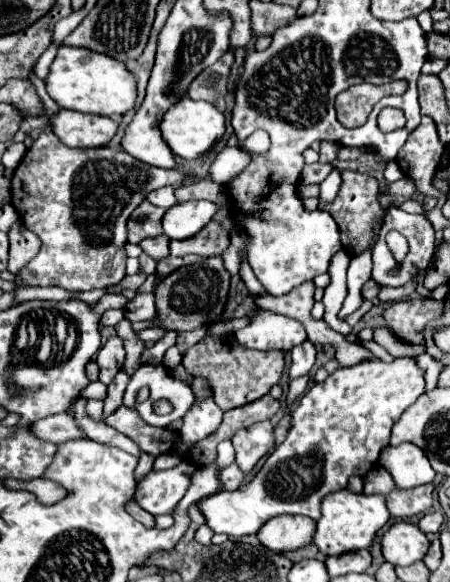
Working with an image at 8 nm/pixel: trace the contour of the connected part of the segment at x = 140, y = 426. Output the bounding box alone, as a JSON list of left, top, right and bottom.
[105,407,181,455]

